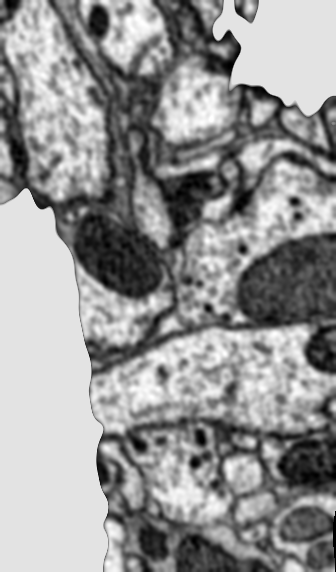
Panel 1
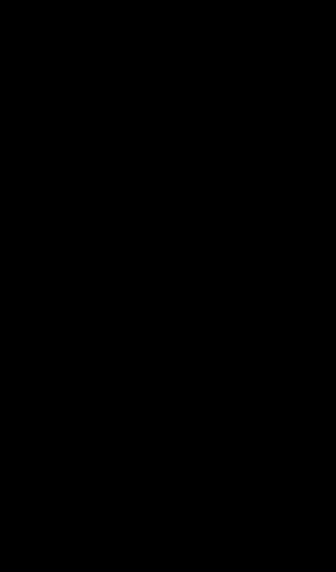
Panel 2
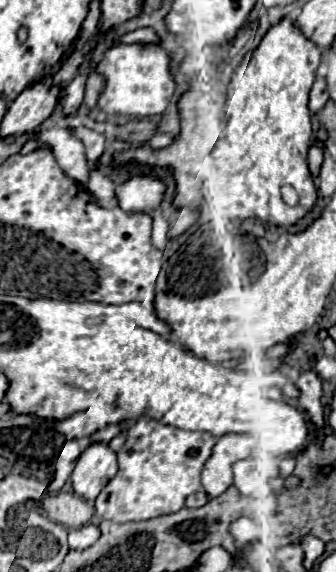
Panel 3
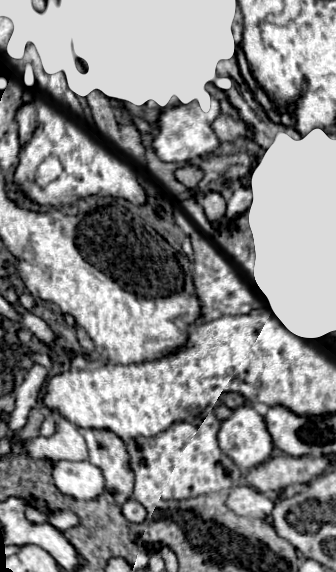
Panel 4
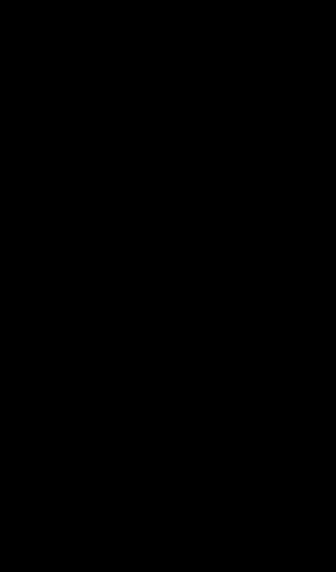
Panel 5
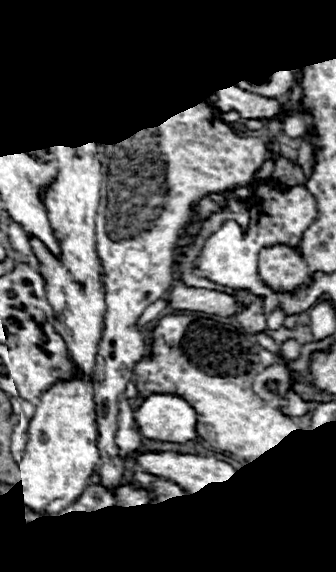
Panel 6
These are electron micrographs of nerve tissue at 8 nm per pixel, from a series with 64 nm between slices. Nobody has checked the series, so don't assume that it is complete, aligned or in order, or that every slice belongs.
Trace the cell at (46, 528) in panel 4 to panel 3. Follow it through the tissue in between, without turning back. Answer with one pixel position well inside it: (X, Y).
(313, 548)

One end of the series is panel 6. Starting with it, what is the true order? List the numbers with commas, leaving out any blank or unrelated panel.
6, 1, 3, 4

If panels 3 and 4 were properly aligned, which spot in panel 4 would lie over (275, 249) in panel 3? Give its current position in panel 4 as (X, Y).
(64, 222)

